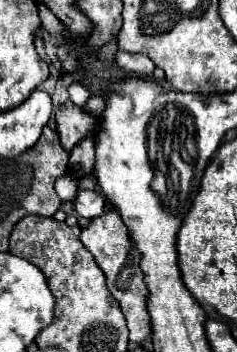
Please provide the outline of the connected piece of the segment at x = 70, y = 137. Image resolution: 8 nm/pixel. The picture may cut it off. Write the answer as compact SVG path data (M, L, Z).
M71 100L61 104L61 108L55 114L55 120L57 120L57 134L61 138L61 146L67 152L71 152L73 146L77 146L87 136L97 136L97 132L101 130L99 118L75 106Z

